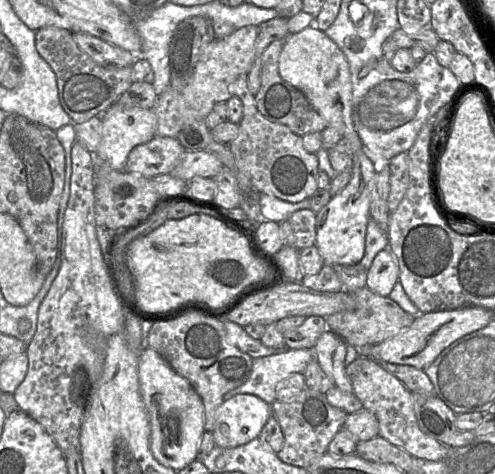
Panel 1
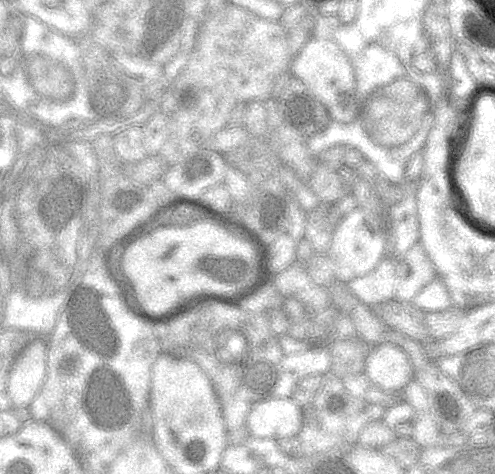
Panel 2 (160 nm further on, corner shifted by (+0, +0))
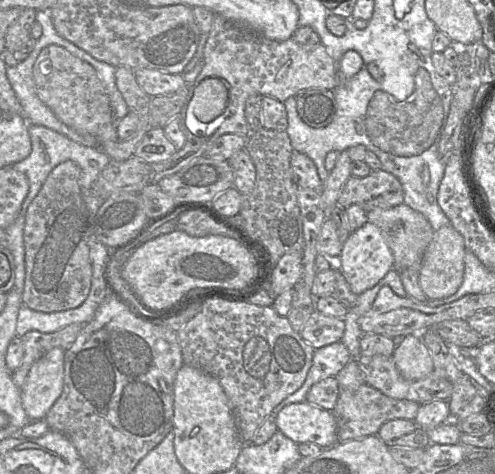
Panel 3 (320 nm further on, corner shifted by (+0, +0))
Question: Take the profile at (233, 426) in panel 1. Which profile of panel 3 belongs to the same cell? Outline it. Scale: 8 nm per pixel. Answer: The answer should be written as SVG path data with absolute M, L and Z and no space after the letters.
M304 401L276 410L273 418L277 431L297 444L315 443L322 448L337 444L337 423L332 411Z

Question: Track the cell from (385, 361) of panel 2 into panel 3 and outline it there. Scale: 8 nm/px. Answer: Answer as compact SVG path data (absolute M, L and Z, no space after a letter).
M410 334L393 339L396 347L391 358L404 379L419 380L433 373L432 357L420 335Z

